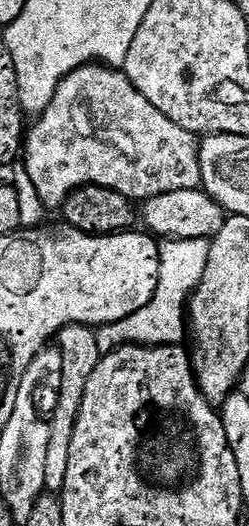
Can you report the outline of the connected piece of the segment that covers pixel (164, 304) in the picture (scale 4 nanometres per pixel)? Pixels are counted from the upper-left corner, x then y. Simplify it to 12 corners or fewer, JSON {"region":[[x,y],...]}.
{"region":[[208,238],[161,246],[151,300],[100,327],[101,351],[176,346],[211,256]]}

